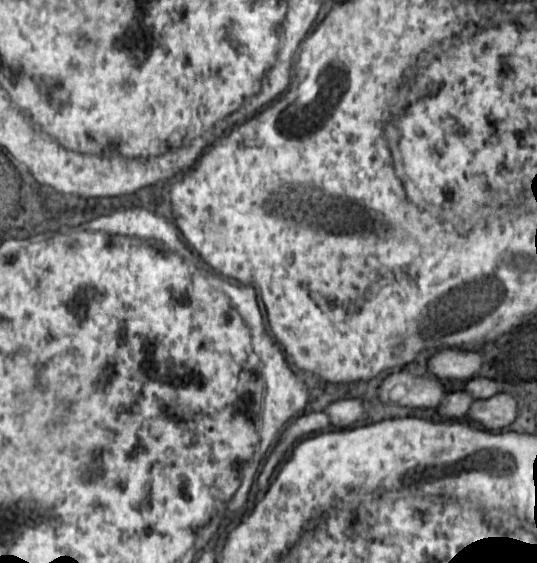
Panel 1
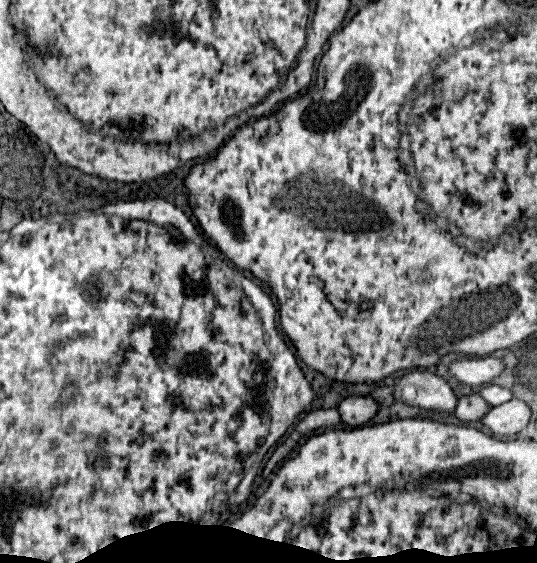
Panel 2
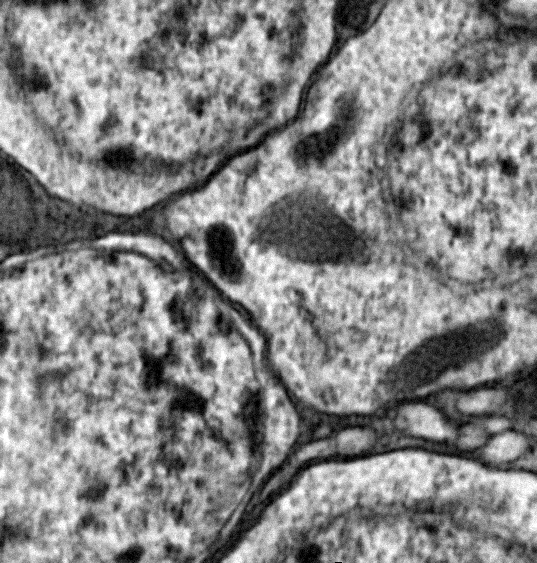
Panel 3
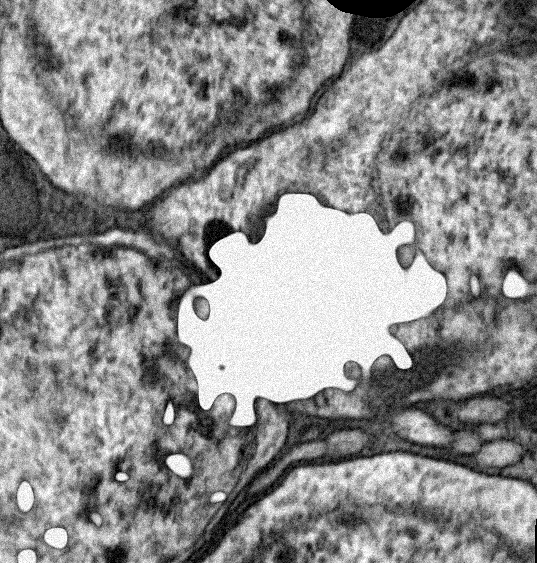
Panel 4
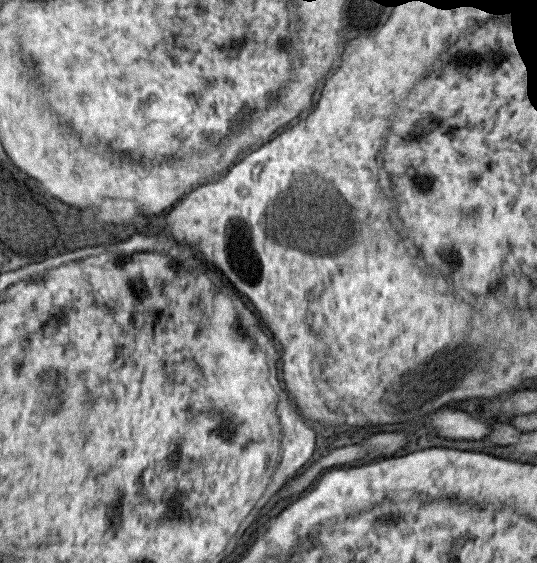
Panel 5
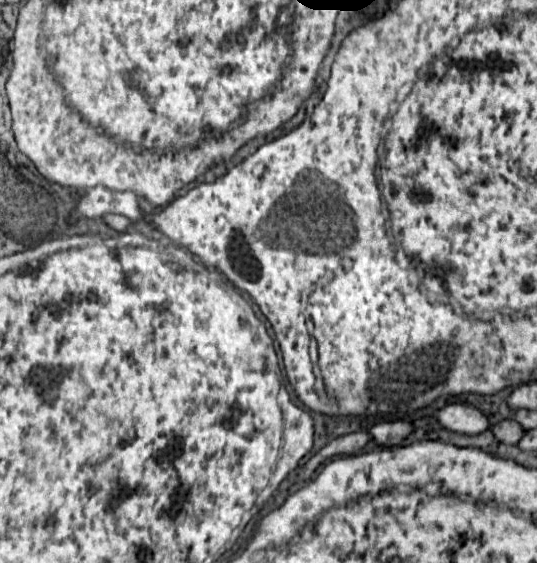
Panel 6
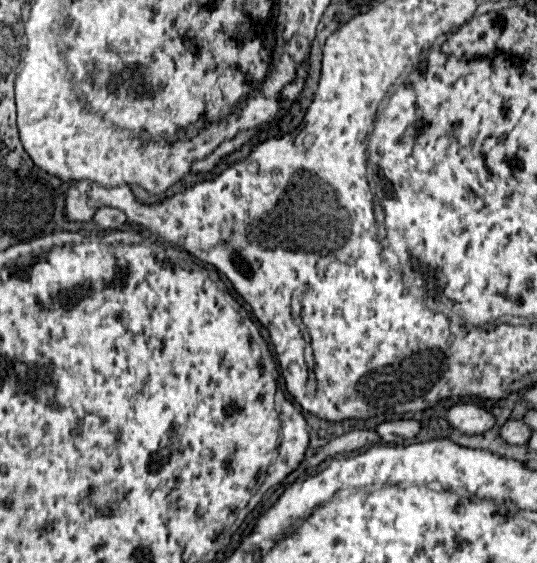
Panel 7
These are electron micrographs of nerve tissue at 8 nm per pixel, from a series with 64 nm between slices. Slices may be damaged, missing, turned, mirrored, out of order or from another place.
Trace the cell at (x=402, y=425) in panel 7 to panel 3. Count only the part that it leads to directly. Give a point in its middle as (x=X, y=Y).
(x=351, y=442)

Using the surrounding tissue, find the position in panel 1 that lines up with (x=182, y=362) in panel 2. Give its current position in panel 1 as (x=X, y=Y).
(x=172, y=374)

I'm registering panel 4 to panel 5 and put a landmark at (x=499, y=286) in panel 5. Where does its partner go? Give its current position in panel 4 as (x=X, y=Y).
(x=466, y=304)

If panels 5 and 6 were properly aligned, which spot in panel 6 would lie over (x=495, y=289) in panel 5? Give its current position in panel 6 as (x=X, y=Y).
(x=486, y=292)

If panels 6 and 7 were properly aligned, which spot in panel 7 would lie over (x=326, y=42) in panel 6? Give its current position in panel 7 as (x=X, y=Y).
(x=315, y=38)

